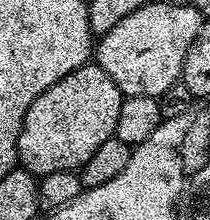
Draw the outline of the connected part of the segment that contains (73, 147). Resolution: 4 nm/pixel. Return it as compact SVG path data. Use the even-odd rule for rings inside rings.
M89 63L70 71L70 75L58 79L54 87L46 87L46 91L42 91L42 95L38 95L34 103L30 103L30 111L26 111L26 119L18 135L16 156L19 168L25 169L37 178L50 175L50 171L79 171L86 163L86 159L90 159L90 155L98 151L102 143L106 143L106 139L116 135L118 110L122 107L124 98L114 79L110 79L110 75L106 75L106 71L102 71L100 65Z

